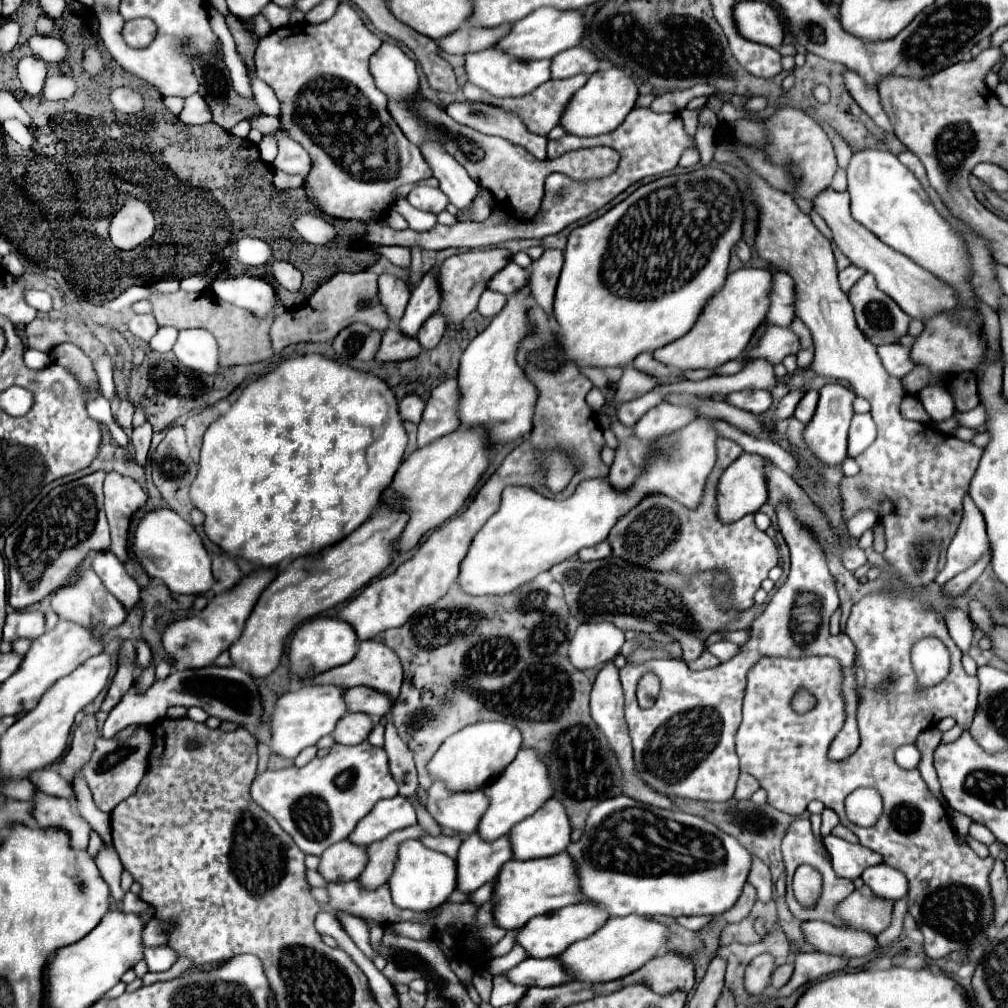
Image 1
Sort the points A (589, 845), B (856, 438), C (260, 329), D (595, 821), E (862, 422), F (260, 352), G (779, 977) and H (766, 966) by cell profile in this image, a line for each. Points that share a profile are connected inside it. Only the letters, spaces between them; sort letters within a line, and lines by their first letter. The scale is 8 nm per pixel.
A D
B E
C F
G
H

